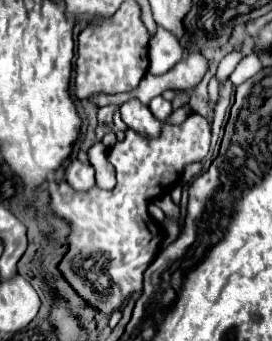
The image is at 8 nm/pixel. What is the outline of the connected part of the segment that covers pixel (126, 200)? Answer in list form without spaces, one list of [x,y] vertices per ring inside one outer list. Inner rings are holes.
[[[189,114],[189,118],[179,126],[163,124],[161,134],[155,138],[141,136],[133,130],[127,130],[125,138],[119,140],[113,148],[109,148],[109,154],[107,154],[107,160],[113,164],[115,174],[117,174],[117,186],[113,190],[103,190],[95,184],[91,190],[79,192],[79,190],[73,190],[73,186],[69,186],[69,182],[65,182],[65,180],[53,186],[49,206],[71,228],[71,232],[67,236],[69,250],[65,252],[65,256],[61,258],[57,268],[63,274],[63,278],[69,282],[69,286],[91,308],[111,316],[113,312],[121,310],[121,306],[123,306],[121,302],[127,300],[129,294],[139,292],[143,272],[155,260],[155,256],[161,248],[161,242],[165,238],[165,230],[161,228],[161,224],[157,220],[153,220],[149,216],[147,208],[155,199],[170,194],[170,190],[179,181],[179,176],[183,174],[183,168],[187,164],[201,162],[207,156],[209,144],[211,144],[211,126],[199,114]]]

